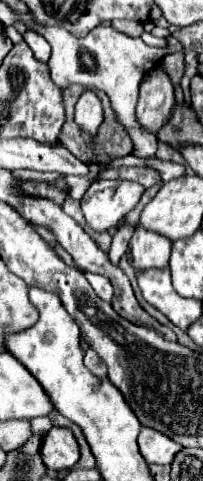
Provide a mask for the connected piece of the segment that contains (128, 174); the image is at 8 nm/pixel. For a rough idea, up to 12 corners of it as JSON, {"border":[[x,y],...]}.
{"border":[[112,168],[102,170],[98,180],[122,178],[134,180],[144,188],[160,182],[150,168]]}

